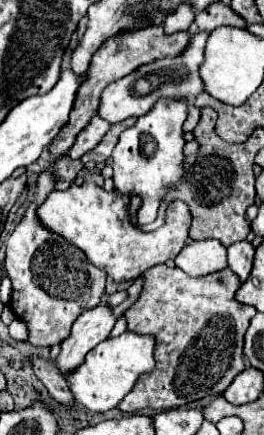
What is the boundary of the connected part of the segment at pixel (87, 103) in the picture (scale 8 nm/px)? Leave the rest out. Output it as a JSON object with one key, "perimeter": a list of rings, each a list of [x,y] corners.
{"perimeter":[[[163,25],[141,27],[141,29],[135,29],[135,31],[119,31],[119,35],[105,39],[103,45],[93,55],[91,67],[87,71],[87,83],[83,83],[83,89],[79,89],[79,99],[75,99],[75,111],[71,111],[71,123],[67,123],[67,127],[63,127],[63,131],[59,133],[59,139],[55,139],[55,143],[51,143],[51,153],[53,155],[65,155],[71,149],[79,131],[83,131],[89,125],[89,121],[97,115],[101,93],[103,93],[105,87],[115,83],[117,79],[123,79],[125,75],[133,73],[143,63],[151,63],[151,61],[161,59],[161,57],[179,55],[183,51],[183,47],[187,47],[189,39],[191,37],[185,31],[167,35]]]}

